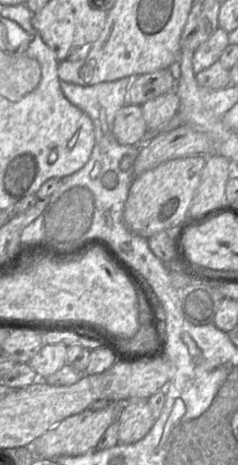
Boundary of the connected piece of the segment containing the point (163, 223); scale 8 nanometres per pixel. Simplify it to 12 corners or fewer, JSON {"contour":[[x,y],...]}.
{"contour":[[206,156],[165,161],[132,181],[126,226],[144,238],[178,226]]}

